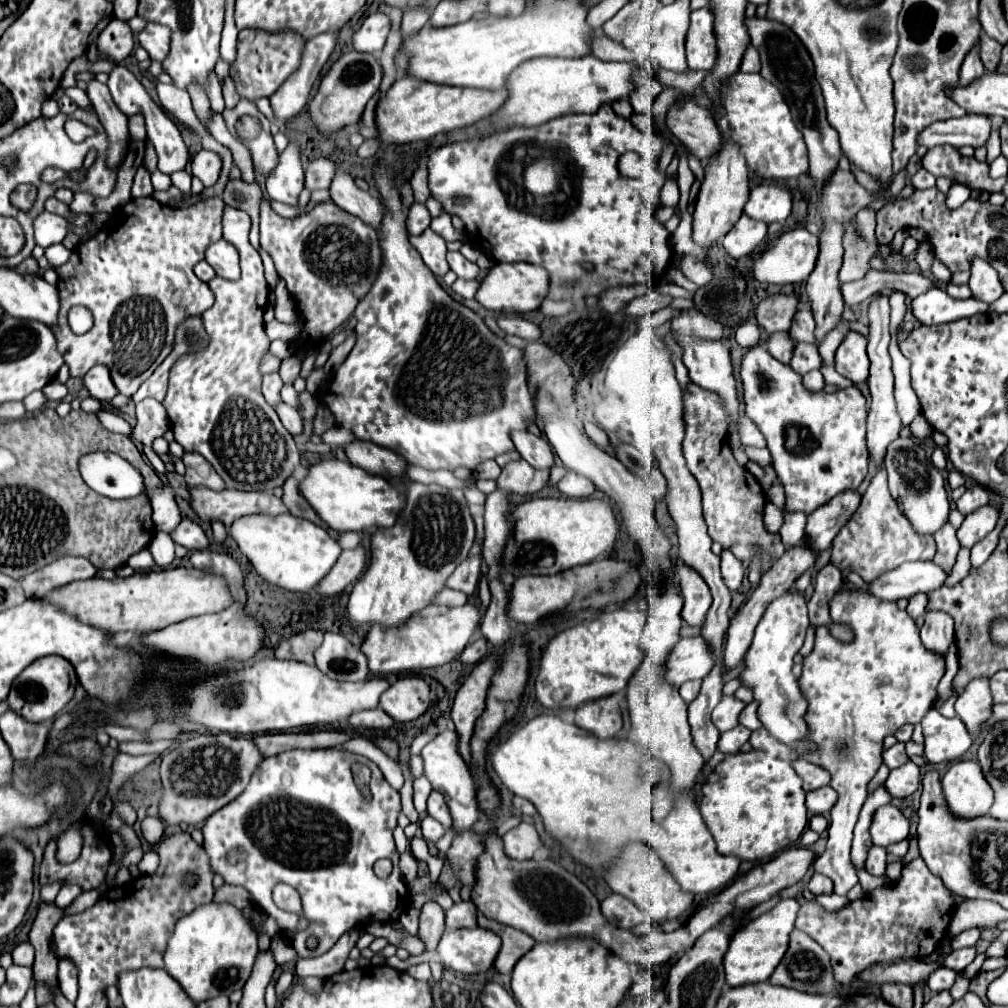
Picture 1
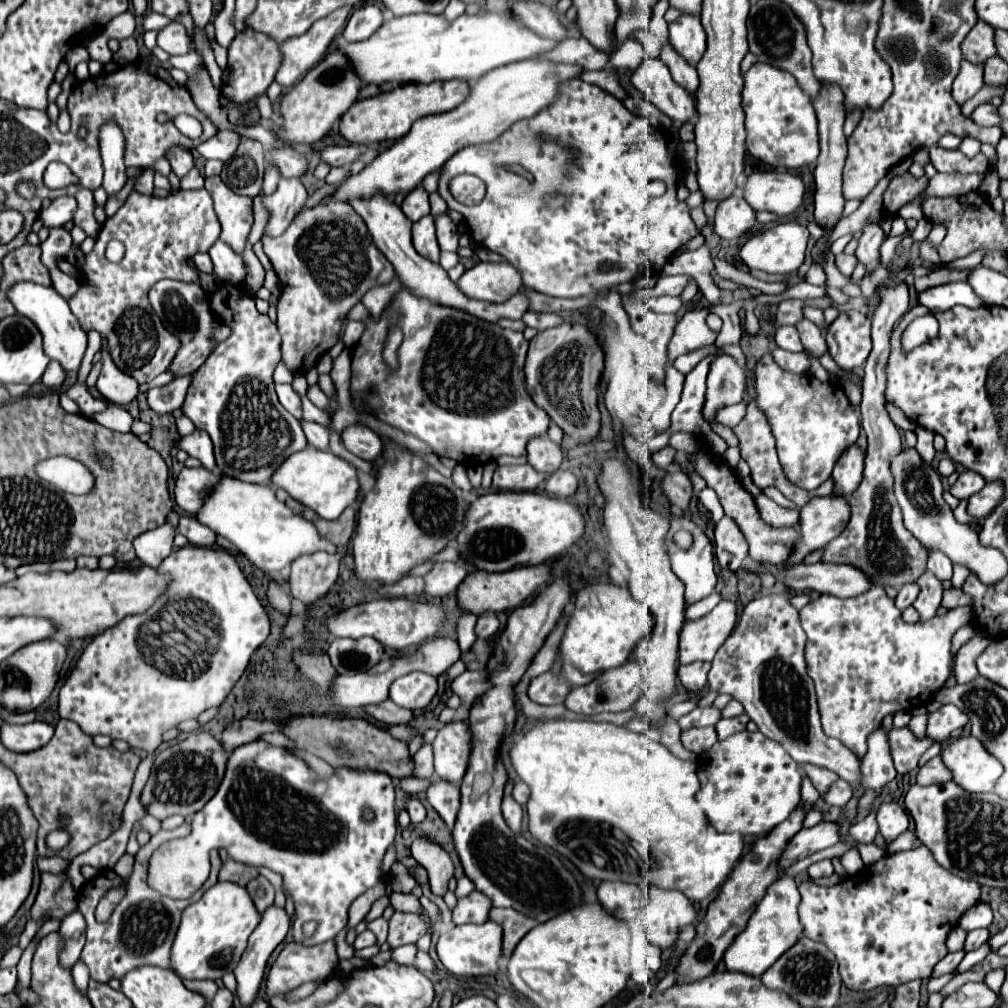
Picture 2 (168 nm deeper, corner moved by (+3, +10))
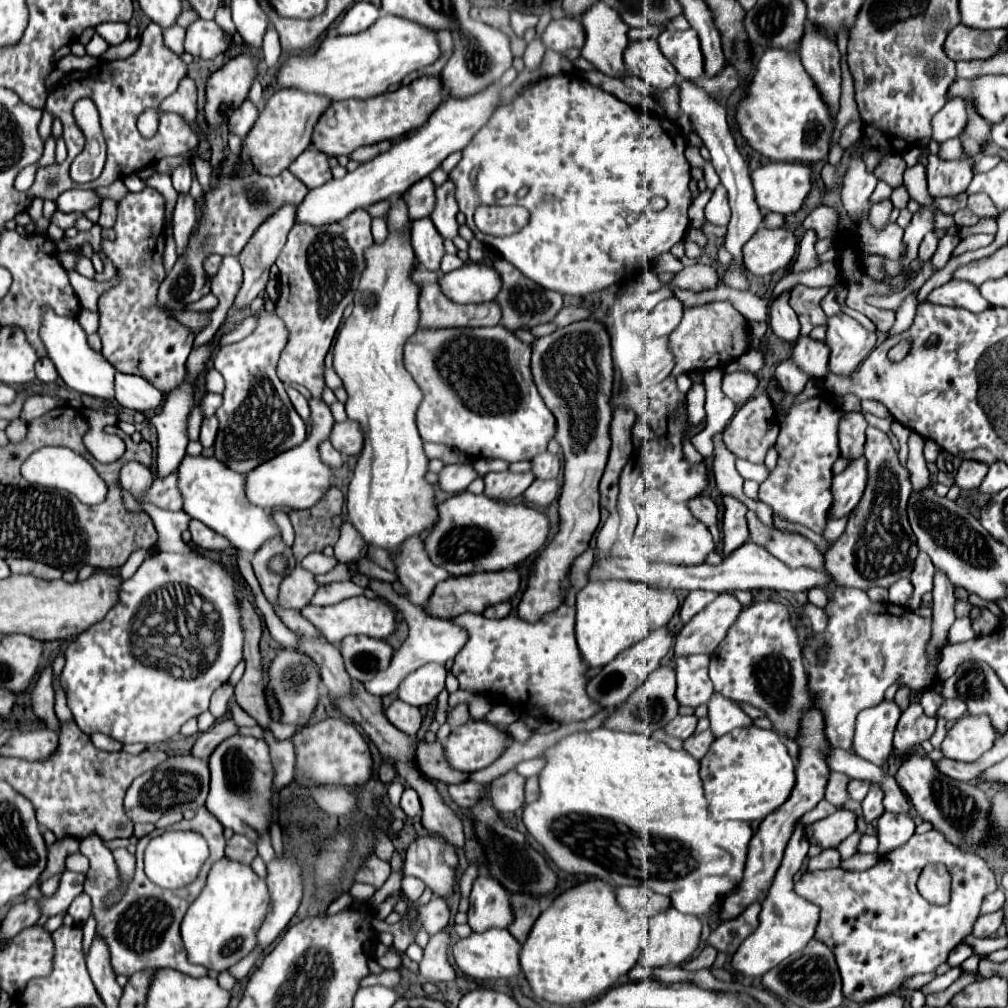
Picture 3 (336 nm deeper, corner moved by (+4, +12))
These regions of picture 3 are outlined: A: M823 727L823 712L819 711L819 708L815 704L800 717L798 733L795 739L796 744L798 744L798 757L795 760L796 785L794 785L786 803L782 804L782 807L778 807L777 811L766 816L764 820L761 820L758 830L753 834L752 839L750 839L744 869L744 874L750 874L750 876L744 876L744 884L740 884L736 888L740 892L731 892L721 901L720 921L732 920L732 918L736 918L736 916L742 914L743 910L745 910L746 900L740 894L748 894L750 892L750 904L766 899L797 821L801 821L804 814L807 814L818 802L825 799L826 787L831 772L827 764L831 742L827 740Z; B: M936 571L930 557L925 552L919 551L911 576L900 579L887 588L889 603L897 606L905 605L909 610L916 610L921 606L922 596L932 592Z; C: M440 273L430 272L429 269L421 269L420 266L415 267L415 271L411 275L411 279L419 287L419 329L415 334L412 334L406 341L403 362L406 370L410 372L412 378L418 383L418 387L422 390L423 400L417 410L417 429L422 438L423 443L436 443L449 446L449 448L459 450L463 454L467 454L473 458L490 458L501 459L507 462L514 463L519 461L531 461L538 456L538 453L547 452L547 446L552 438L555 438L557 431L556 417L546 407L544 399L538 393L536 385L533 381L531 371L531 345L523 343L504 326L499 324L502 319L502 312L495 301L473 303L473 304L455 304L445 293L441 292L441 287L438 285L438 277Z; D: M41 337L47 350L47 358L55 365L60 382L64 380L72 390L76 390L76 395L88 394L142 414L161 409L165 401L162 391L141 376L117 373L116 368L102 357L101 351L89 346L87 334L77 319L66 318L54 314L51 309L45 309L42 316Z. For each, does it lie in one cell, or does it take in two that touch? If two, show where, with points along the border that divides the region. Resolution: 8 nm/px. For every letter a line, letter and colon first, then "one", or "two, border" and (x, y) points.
A: one
B: two, border (909, 578), (913, 590), (905, 604)
C: two, border (498, 324), (458, 327), (418, 329)
D: two, border (117, 373), (114, 376), (115, 401)

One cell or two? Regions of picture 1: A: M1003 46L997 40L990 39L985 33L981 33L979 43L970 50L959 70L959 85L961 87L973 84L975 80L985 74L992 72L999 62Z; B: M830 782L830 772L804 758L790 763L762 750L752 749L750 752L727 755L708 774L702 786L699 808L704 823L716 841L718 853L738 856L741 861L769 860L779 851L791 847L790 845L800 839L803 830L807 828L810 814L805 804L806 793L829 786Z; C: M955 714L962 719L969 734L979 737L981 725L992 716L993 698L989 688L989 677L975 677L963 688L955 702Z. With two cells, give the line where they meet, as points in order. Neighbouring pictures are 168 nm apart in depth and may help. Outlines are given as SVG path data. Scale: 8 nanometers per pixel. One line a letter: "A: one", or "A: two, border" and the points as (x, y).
A: two, border (979, 43), (978, 59), (985, 70)
B: two, border (791, 763), (791, 767), (802, 780), (802, 787), (806, 792)
C: one

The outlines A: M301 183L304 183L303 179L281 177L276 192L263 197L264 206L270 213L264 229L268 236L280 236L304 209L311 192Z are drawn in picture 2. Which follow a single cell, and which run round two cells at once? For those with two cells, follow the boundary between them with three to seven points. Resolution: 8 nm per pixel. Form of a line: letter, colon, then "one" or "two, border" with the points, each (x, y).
A: one

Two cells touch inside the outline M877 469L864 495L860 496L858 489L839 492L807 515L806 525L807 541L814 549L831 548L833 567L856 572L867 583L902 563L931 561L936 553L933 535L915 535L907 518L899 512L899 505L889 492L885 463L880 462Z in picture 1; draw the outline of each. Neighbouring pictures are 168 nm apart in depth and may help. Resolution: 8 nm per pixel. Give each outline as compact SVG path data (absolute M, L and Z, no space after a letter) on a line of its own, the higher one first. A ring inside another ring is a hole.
M880 462L877 469L856 512L835 536L830 556L833 567L840 571L856 572L867 583L902 563L931 561L936 553L933 535L915 535L911 531L911 525L907 523L907 518L899 512L899 505L889 492L885 463Z
M858 489L844 490L807 515L806 534L810 545L819 551L831 548L835 536L856 512L861 498Z

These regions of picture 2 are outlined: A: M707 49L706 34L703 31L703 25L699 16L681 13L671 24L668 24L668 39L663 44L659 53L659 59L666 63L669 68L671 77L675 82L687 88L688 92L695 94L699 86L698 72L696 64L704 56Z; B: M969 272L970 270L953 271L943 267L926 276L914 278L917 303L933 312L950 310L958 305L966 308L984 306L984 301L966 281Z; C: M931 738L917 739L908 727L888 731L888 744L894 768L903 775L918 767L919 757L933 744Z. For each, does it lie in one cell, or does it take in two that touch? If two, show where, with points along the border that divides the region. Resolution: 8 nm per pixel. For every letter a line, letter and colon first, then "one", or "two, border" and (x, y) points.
A: two, border (668, 38), (672, 47), (685, 60), (695, 66)
B: two, border (965, 281), (957, 280), (934, 285), (918, 293)
C: one

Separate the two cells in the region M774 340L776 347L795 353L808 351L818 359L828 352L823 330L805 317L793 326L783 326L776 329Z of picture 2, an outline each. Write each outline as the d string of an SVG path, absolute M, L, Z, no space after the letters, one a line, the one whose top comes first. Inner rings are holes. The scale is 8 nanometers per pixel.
M803 317L802 321L795 324L795 329L798 330L804 351L812 353L812 355L818 359L824 353L828 352L823 330L816 327L816 324L811 322L811 320Z
M795 325L783 326L776 329L774 340L776 347L784 348L784 350L789 350L789 352L804 352L803 343L801 343L798 330L795 329Z

